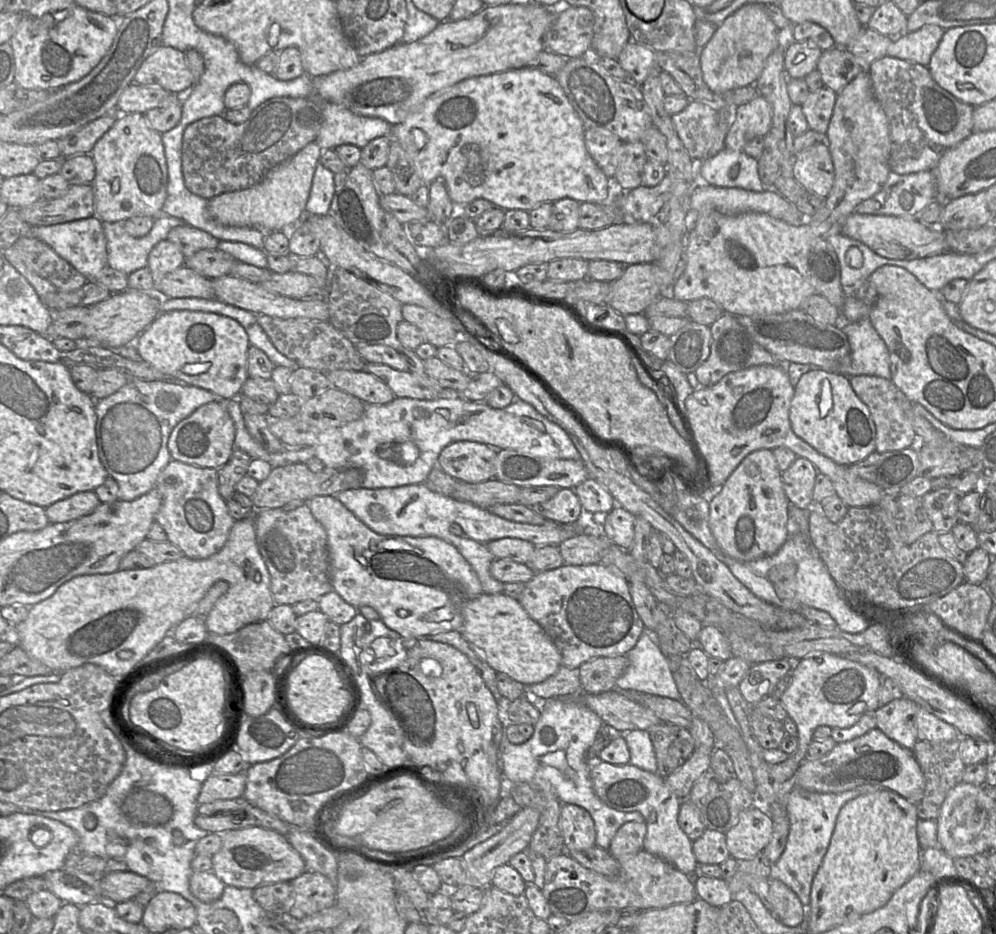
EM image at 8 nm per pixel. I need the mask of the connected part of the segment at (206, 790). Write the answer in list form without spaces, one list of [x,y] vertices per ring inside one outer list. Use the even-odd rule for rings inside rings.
[[[246,773],[210,775],[202,783],[198,795],[198,805],[216,800],[234,799],[243,796],[246,786]]]

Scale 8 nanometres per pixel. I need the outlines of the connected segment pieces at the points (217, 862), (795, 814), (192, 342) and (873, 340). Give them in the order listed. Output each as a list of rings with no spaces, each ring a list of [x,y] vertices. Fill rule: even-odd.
[[[246,827],[217,834],[221,835],[222,847],[219,852],[212,856],[212,871],[225,885],[255,889],[262,885],[277,882],[291,882],[306,871],[302,856],[289,843],[285,835],[276,831],[262,827]]]
[[[793,787],[786,795],[790,831],[783,854],[771,866],[770,879],[780,880],[790,887],[806,908],[811,901],[814,877],[827,853],[839,812],[844,804],[858,796],[855,789],[839,793],[817,793],[797,787]]]
[[[177,310],[161,312],[136,338],[139,359],[178,383],[208,390],[221,400],[237,400],[248,378],[247,352],[250,346],[244,328],[228,316],[201,311]]]
[[[869,318],[855,323],[842,322],[842,331],[847,336],[851,351],[851,364],[845,376],[874,375],[891,379],[890,358],[887,346],[872,326]]]

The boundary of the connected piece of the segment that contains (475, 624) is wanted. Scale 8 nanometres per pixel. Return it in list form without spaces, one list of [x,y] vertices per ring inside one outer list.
[[[503,593],[485,594],[467,601],[462,607],[463,626],[461,633],[471,644],[478,647],[485,655],[487,663],[497,672],[505,673],[525,686],[545,681],[562,666],[559,650],[539,623],[533,620],[516,600]]]

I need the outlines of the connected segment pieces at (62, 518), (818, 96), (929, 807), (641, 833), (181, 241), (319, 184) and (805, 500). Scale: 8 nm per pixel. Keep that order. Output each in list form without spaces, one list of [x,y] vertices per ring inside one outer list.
[[[94,491],[76,493],[45,508],[49,523],[64,523],[92,513],[100,504]]]
[[[827,87],[811,91],[801,105],[809,129],[826,134],[838,94]]]
[[[962,738],[949,742],[930,742],[917,740],[912,752],[920,766],[925,779],[925,787],[922,799],[917,803],[917,816],[920,820],[937,820],[943,801],[948,792],[962,782],[962,776],[966,765],[963,763],[959,748]]]
[[[645,822],[624,823],[614,835],[609,853],[617,859],[624,855],[633,855],[643,849],[644,838],[647,833]]]
[[[187,224],[174,227],[167,240],[174,243],[186,258],[203,249],[215,250],[219,243],[211,234]]]
[[[318,162],[306,204],[306,214],[315,216],[327,215],[335,191],[334,173]]]
[[[797,457],[792,465],[781,474],[785,494],[792,504],[808,509],[813,503],[813,490],[817,468],[803,457]]]

